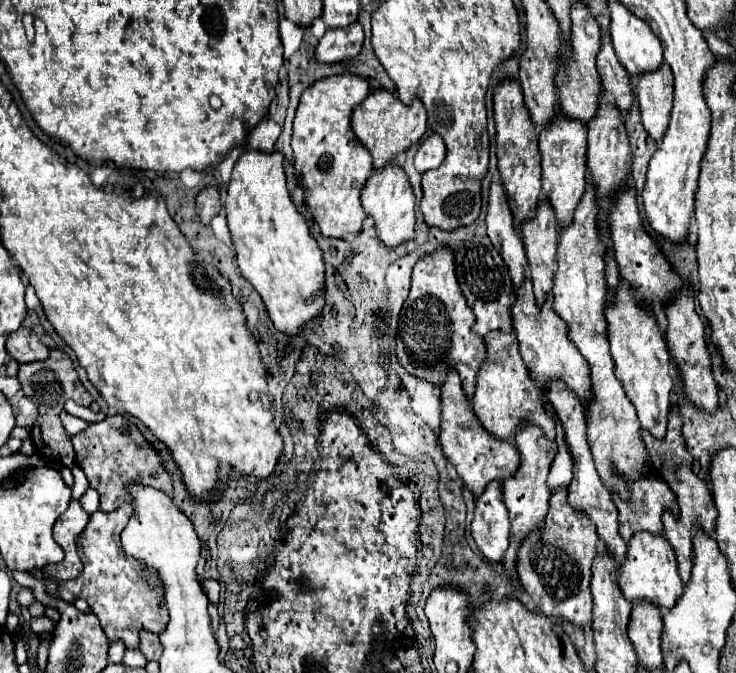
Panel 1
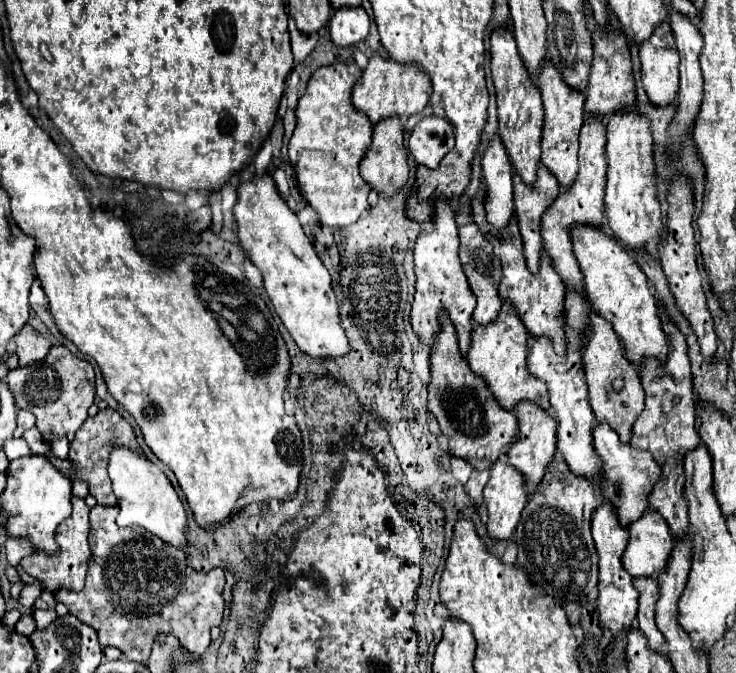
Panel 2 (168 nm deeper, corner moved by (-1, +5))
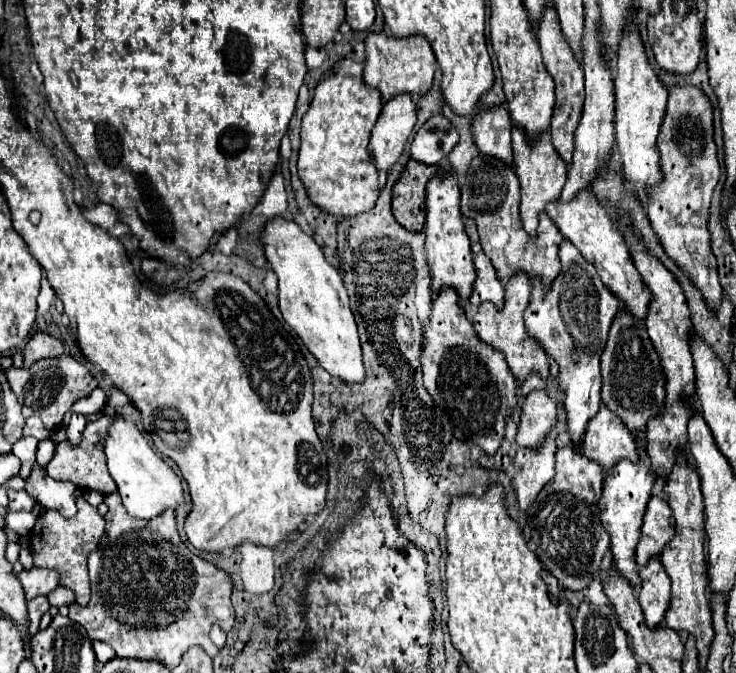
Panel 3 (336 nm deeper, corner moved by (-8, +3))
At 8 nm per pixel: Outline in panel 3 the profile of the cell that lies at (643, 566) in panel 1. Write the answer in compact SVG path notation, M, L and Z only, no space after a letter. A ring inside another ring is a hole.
M652 496L644 514L642 536L636 548L636 564L646 566L650 558L660 556L670 538L674 538L676 526L668 502L660 496Z

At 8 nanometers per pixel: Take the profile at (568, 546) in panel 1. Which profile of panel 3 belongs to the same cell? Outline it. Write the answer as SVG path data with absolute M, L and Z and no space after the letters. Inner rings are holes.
M564 446L556 452L556 476L542 488L528 510L530 548L534 548L542 566L558 578L562 588L572 592L588 588L594 574L600 572L602 558L610 546L610 538L598 518L602 484L604 470L574 450L574 446Z

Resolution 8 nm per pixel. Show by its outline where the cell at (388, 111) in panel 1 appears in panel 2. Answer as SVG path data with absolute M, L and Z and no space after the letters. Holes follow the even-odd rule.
M373 54L363 70L363 76L355 82L353 104L359 112L367 114L373 124L391 116L413 116L421 112L431 98L431 78L417 64L399 64L391 58Z

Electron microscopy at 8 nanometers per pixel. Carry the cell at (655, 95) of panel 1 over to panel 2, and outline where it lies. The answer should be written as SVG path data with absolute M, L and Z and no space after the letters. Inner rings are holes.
M669 20L655 28L655 36L639 46L641 80L653 104L665 106L677 98L679 90L679 52Z

